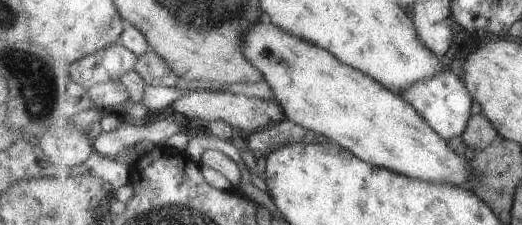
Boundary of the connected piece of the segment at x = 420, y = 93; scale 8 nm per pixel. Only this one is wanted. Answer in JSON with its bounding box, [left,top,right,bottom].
[401,70,477,141]

